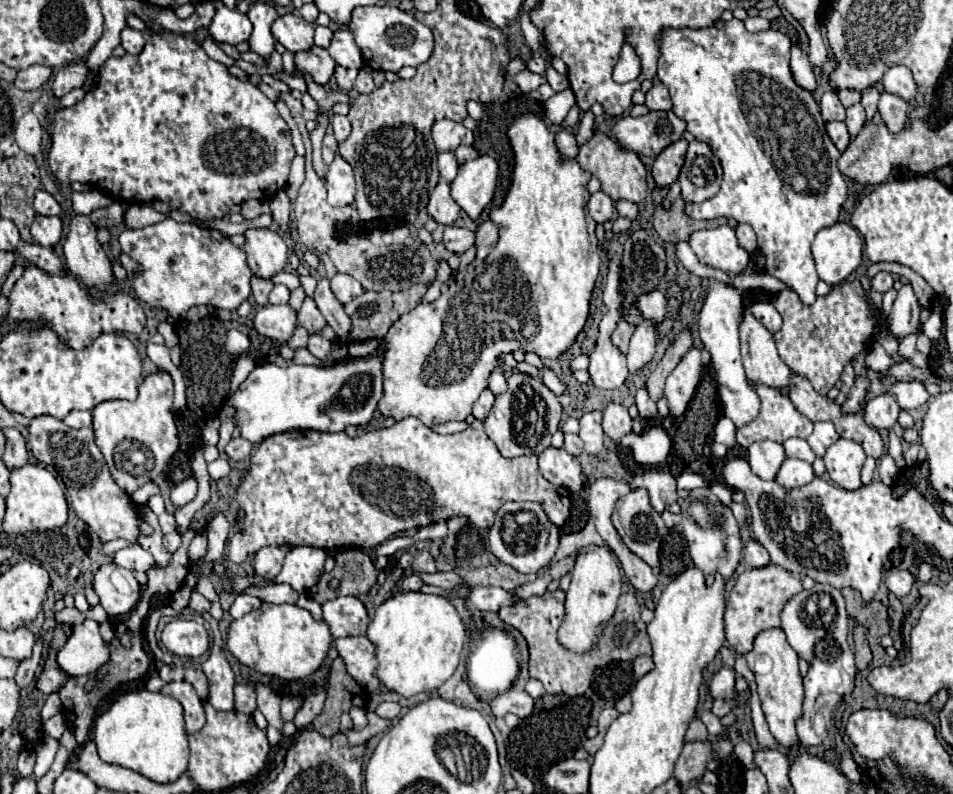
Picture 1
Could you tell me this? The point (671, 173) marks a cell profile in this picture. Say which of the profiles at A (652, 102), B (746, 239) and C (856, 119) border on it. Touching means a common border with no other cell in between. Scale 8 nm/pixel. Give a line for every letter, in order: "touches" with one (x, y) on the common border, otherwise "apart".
A: apart
B: apart
C: apart

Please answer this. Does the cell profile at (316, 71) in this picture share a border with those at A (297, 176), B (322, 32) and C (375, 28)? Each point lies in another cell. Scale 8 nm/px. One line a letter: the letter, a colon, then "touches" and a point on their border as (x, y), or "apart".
A: apart
B: touches (320, 46)
C: apart

